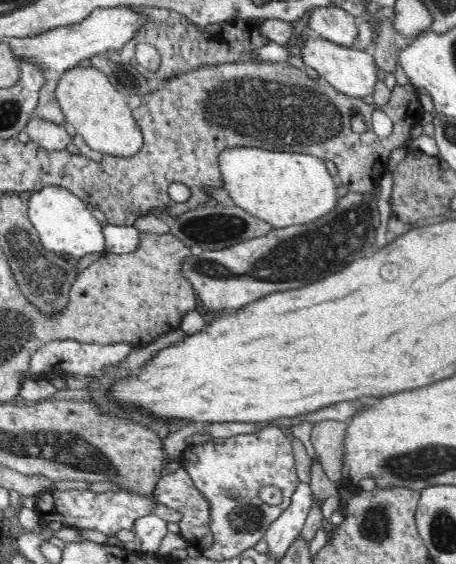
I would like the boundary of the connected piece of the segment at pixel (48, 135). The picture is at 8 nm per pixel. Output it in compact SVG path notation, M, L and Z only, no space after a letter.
M36 116L36 120L28 122L26 132L28 132L32 144L40 146L42 150L66 152L70 144L76 144L76 138L70 138L66 124L54 124L54 122L42 120L38 116Z

